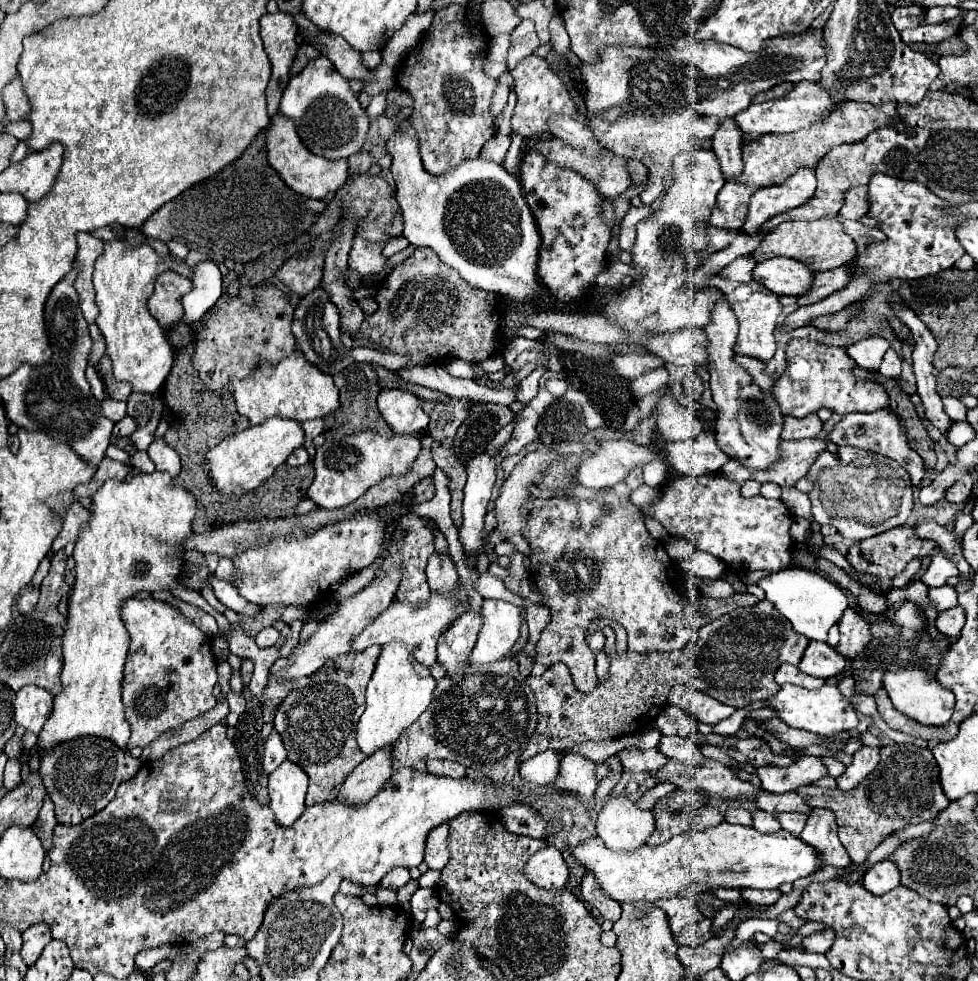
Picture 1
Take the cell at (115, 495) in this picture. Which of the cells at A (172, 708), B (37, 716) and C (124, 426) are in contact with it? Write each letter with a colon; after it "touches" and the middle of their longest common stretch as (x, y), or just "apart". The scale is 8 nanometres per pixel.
A: touches (123, 669)
B: touches (48, 716)
C: apart

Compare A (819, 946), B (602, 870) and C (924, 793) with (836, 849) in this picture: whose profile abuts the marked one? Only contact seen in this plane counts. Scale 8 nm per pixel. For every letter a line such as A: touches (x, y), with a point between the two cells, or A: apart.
A: apart
B: touches (813, 848)
C: touches (837, 830)

